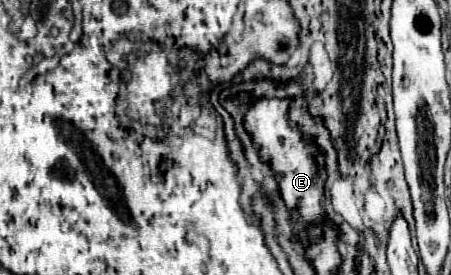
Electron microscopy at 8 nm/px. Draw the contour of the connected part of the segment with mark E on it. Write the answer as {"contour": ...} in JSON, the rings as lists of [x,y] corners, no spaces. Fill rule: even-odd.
{"contour":[[[261,99],[249,105],[245,113],[245,129],[253,135],[253,141],[259,147],[261,159],[269,161],[277,173],[281,195],[289,209],[297,209],[299,227],[307,227],[309,223],[323,221],[325,213],[321,207],[323,199],[323,157],[317,153],[313,145],[301,141],[301,135],[287,121],[287,99]],[[319,165],[319,167],[317,167]],[[303,203],[303,207],[301,207]]]}

